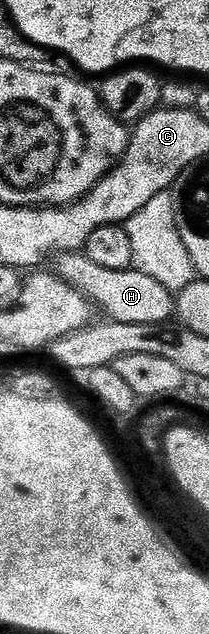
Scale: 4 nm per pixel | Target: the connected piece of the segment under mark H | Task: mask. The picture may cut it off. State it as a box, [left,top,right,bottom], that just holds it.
[56,253,176,325]

